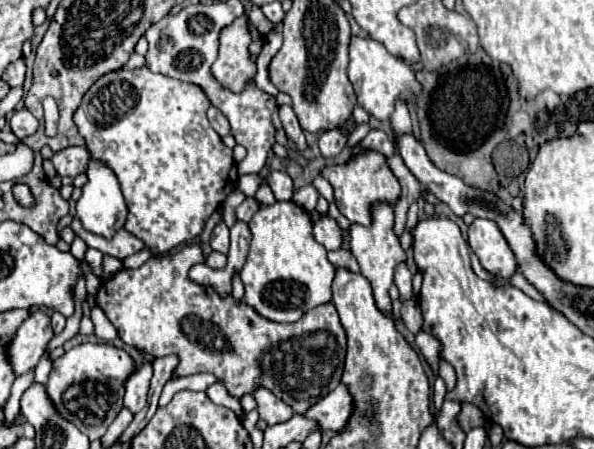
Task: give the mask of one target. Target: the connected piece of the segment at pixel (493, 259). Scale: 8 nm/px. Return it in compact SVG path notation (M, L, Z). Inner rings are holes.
M474 219L468 227L468 245L478 255L484 269L496 275L496 285L506 285L506 279L516 271L514 253L492 219Z

